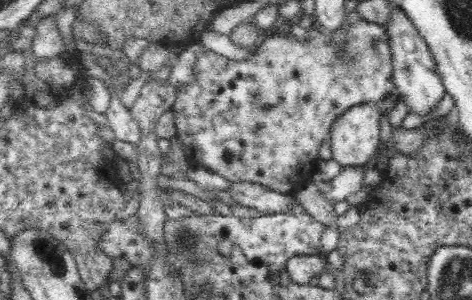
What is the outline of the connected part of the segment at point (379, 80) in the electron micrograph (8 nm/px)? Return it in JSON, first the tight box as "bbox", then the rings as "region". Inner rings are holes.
{"bbox":[172,19,396,195],"region":[[[359,19],[357,23],[349,25],[349,29],[345,29],[345,43],[343,43],[343,63],[345,69],[333,69],[329,67],[321,67],[321,75],[317,81],[317,67],[309,65],[309,53],[313,53],[311,49],[319,43],[319,23],[308,31],[307,41],[297,41],[293,35],[289,37],[281,37],[281,35],[270,35],[265,33],[257,47],[251,51],[250,56],[245,60],[233,60],[225,58],[223,63],[223,55],[219,55],[209,48],[201,50],[196,55],[196,62],[194,63],[194,78],[192,82],[183,84],[177,90],[177,99],[172,106],[172,113],[174,123],[176,124],[176,135],[181,140],[183,148],[185,148],[185,155],[189,161],[201,163],[204,168],[214,171],[228,179],[230,182],[234,181],[251,181],[253,183],[260,183],[263,187],[271,189],[276,192],[284,193],[285,195],[293,195],[306,181],[310,180],[311,175],[315,172],[316,163],[319,160],[319,147],[323,145],[323,141],[330,139],[330,131],[333,122],[343,113],[348,112],[349,109],[356,108],[360,104],[375,104],[385,100],[390,93],[396,91],[394,81],[392,78],[392,61],[390,56],[390,47],[386,37],[386,28],[381,24],[367,22],[367,20]]]}

